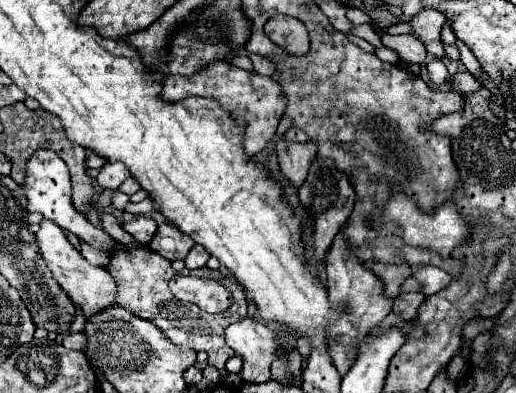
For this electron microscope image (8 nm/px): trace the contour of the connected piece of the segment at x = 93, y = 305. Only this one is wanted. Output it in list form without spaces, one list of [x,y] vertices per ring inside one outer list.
[[[44,219],[40,223],[40,231],[36,233],[38,237],[38,245],[40,245],[40,253],[48,265],[48,269],[52,271],[54,279],[62,285],[62,289],[68,293],[68,297],[72,299],[74,307],[82,309],[82,315],[86,319],[90,319],[92,315],[116,305],[116,291],[118,291],[118,285],[116,281],[112,279],[112,275],[104,269],[104,267],[94,267],[90,265],[70,243],[68,239],[64,237],[62,229],[54,223],[54,221],[48,221]]]

